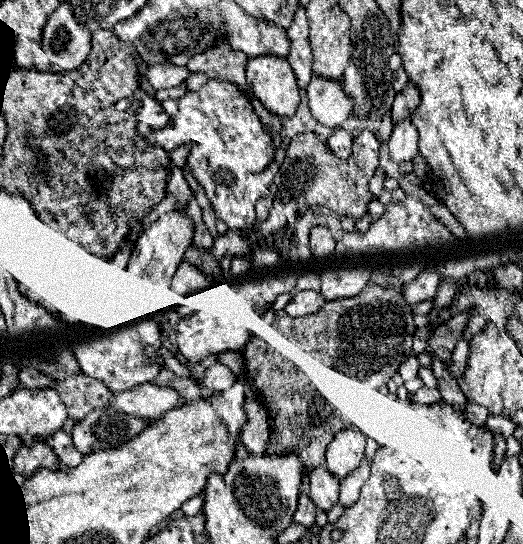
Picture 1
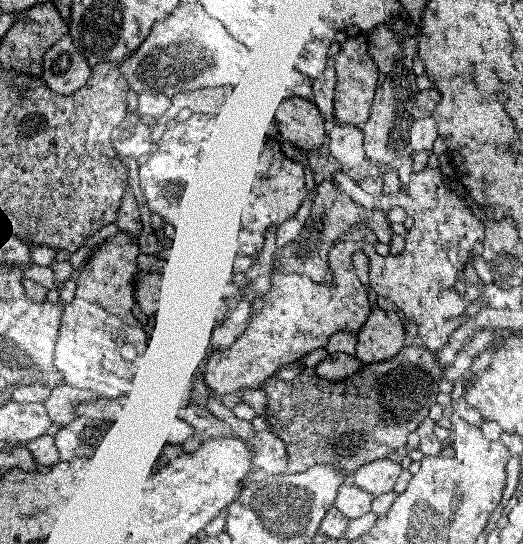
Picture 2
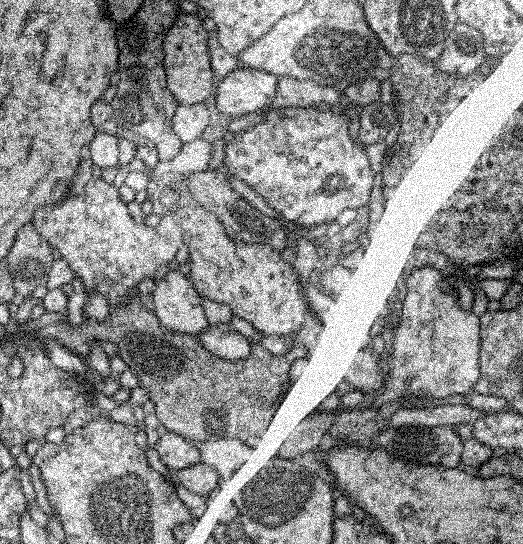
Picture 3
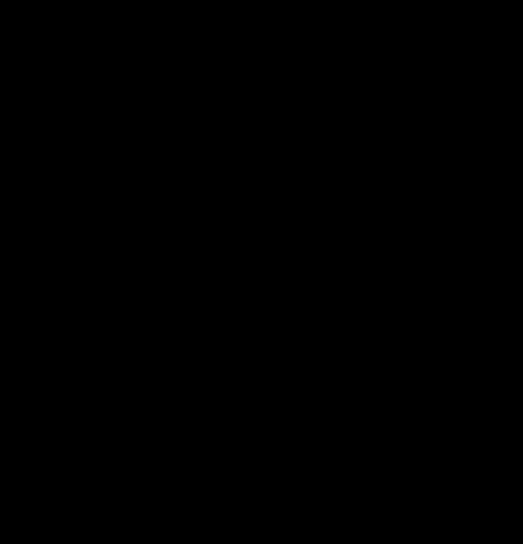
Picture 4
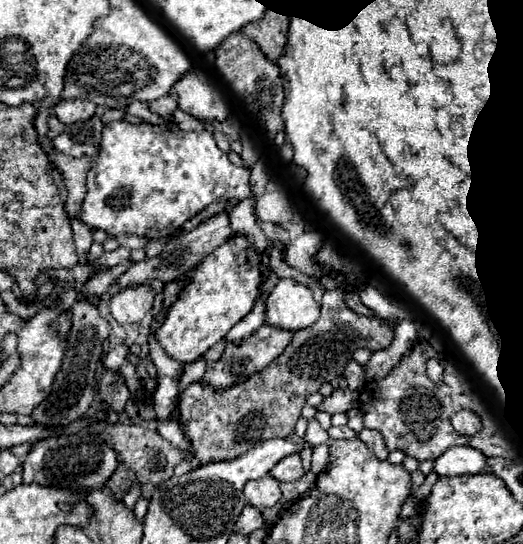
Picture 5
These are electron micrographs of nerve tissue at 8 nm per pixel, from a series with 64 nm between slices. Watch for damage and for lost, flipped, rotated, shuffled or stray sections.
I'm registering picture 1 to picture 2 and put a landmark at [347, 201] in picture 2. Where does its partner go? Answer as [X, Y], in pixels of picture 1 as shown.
[319, 168]

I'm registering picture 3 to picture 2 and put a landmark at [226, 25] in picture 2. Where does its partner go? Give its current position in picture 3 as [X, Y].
[286, 16]

